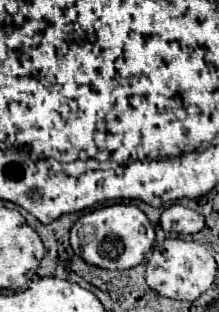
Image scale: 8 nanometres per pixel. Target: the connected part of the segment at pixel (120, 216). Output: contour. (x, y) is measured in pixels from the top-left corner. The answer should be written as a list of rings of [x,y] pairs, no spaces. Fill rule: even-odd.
[[[114,203],[82,215],[70,229],[70,245],[86,263],[104,269],[132,269],[152,249],[154,225],[136,205]]]

